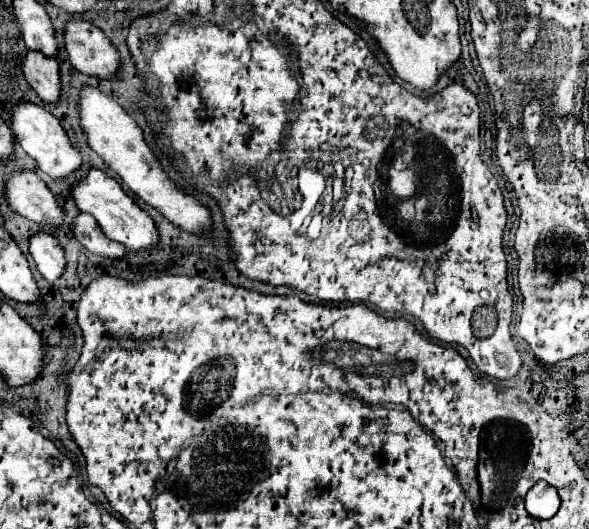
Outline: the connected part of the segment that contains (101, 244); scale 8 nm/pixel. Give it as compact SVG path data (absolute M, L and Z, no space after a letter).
M81 213L77 219L75 219L75 227L73 227L73 237L85 247L89 249L91 253L95 255L101 255L101 257L109 257L109 259L125 259L127 257L127 251L123 245L111 241L105 237L105 233L101 231L99 223L87 215L87 213Z

